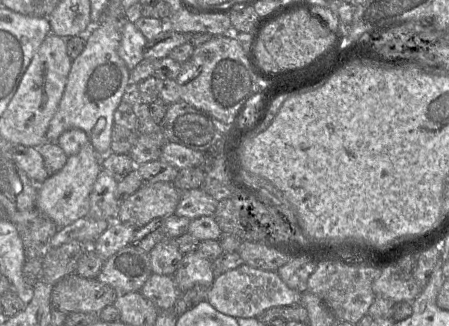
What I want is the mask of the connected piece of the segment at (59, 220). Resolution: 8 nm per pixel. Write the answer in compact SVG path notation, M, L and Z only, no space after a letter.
M90 141L85 144L78 154L68 157L64 167L49 176L43 183L36 184L36 207L49 217L58 229L86 217L90 208L90 194L93 185L102 170L101 157L96 153Z

